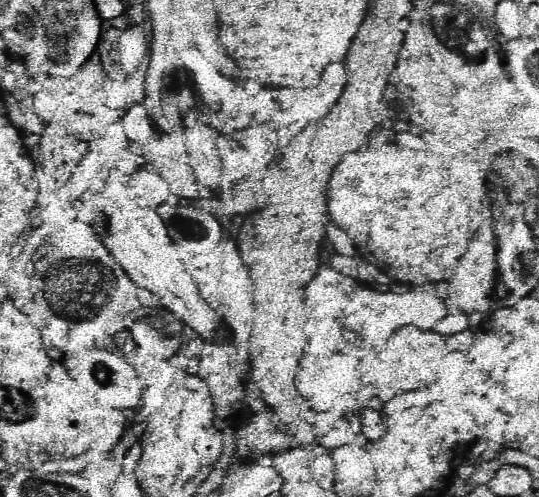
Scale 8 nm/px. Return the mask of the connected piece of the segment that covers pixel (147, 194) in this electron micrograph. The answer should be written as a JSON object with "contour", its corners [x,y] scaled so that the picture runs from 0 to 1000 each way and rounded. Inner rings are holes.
{"contour":[[[258,342],[243,354],[236,390],[247,398],[247,406],[262,419],[291,419],[299,410],[314,406],[314,370],[288,346]]]}

